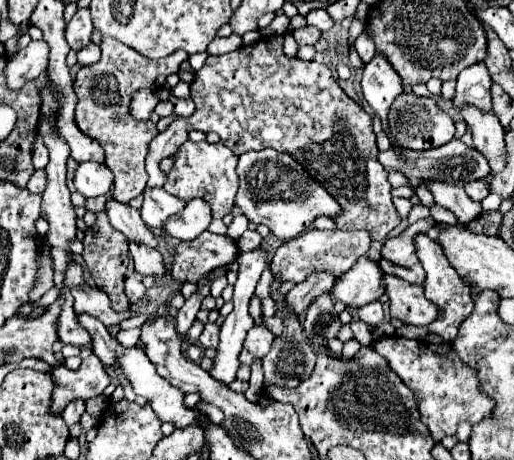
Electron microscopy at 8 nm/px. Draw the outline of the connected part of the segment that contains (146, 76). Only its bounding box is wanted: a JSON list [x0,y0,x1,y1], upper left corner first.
[73,37,189,203]

